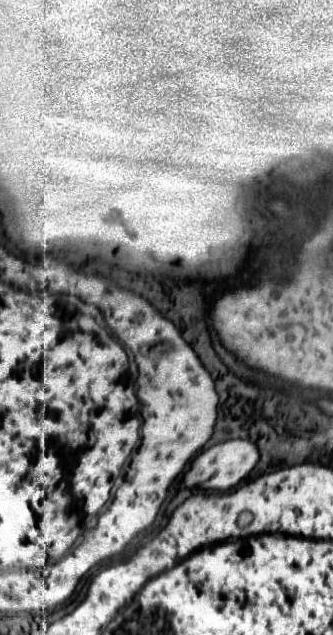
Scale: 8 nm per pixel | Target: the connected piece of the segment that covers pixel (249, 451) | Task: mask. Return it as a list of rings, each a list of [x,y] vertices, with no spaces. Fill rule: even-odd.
[[[228,440],[222,444],[216,444],[212,448],[202,450],[190,470],[184,476],[184,484],[186,488],[202,488],[202,490],[228,490],[232,486],[236,486],[242,478],[246,478],[250,474],[250,470],[258,464],[260,460],[260,452],[258,446],[252,440]]]

